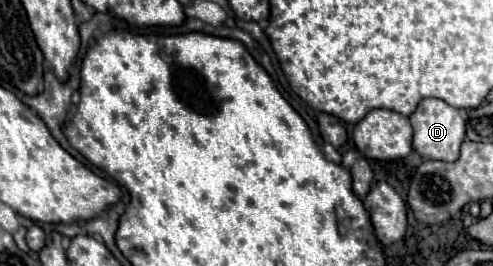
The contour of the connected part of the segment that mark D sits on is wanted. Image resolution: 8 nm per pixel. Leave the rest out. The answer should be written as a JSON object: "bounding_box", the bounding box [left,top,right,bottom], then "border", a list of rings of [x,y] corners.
{"bounding_box":[409,99,465,161],"border":[[[423,99],[417,109],[409,115],[413,127],[413,149],[423,159],[439,159],[439,161],[457,161],[459,147],[465,139],[465,119],[459,109],[447,105],[441,99]]]}

